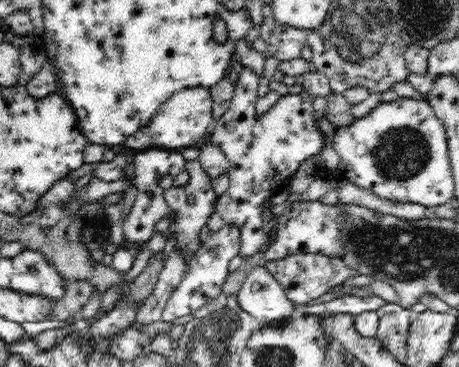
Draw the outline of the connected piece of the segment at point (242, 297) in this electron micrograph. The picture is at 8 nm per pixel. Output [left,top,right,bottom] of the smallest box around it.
[236,266,296,325]

